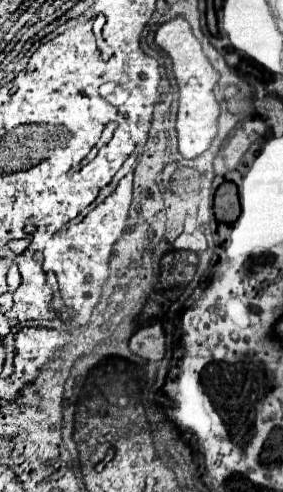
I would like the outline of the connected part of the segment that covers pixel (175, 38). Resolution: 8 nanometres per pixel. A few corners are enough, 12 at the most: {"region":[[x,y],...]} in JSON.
{"region":[[184,17],[160,25],[180,89],[178,149],[194,159],[218,133],[220,73]]}

